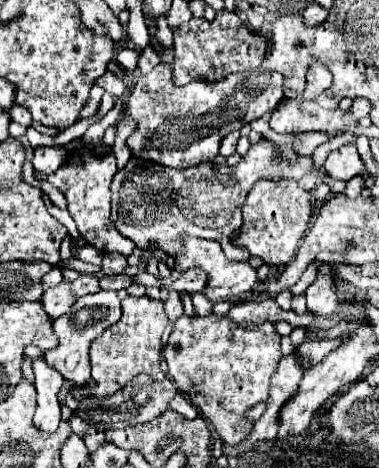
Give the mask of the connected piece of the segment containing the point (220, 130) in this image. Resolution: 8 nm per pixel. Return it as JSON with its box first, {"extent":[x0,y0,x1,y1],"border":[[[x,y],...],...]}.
{"extent":[124,17,284,169],"border":[[[144,17],[144,23],[150,33],[150,41],[154,43],[154,51],[160,57],[160,63],[148,73],[142,75],[134,87],[134,91],[128,97],[128,103],[124,107],[124,115],[132,117],[136,121],[136,131],[128,137],[128,147],[132,151],[134,159],[144,159],[150,163],[160,163],[164,167],[174,167],[174,169],[186,169],[194,167],[200,163],[214,163],[216,157],[220,155],[220,141],[230,133],[240,129],[242,125],[254,121],[262,113],[274,109],[282,97],[282,85],[284,79],[278,73],[270,71],[246,71],[246,73],[232,73],[226,75],[220,81],[192,81],[184,87],[176,87],[172,83],[172,65],[162,63],[162,49],[158,49],[160,41],[156,39],[156,19]]]}

